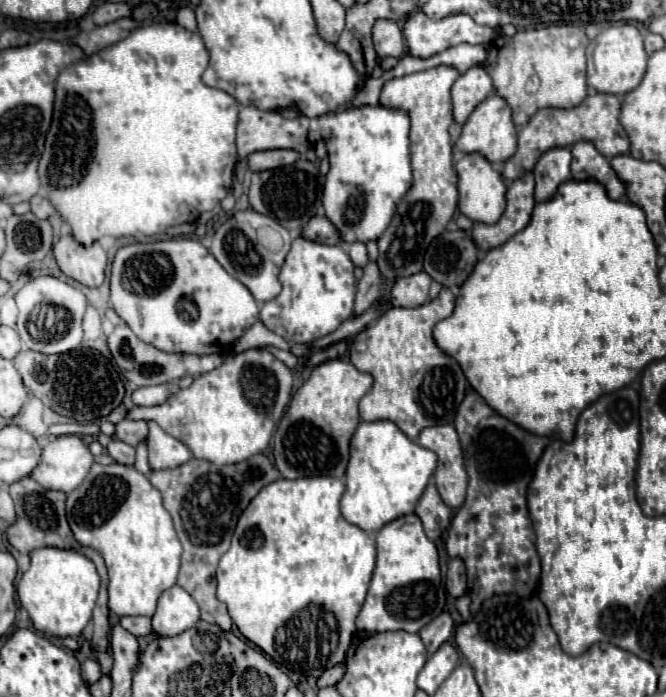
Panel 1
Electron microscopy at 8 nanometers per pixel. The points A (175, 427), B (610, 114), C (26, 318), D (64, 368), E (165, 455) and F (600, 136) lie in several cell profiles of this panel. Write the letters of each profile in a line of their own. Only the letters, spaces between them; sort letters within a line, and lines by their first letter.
A
B F
C
D
E

